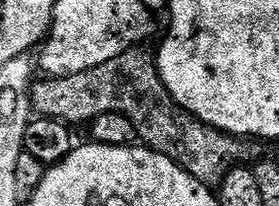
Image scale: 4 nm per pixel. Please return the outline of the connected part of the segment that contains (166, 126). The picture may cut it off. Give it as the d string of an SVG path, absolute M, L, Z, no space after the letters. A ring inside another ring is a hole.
M134 47L115 59L107 59L107 63L99 63L99 67L66 77L50 76L45 79L49 81L38 80L31 90L34 114L73 127L80 121L94 121L99 115L127 115L137 132L137 141L144 148L167 155L167 159L174 161L180 169L210 187L219 187L230 171L254 160L248 140L219 131L178 107L157 74L154 58L141 51Z

